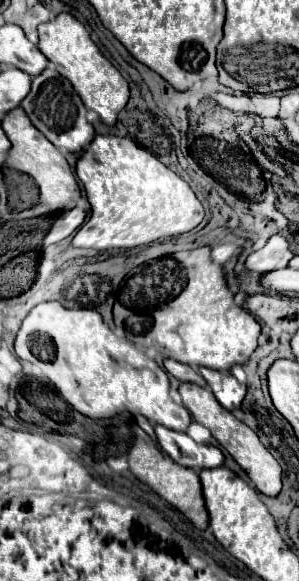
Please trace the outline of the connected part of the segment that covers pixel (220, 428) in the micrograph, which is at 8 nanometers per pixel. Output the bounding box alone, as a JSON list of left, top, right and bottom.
[180,382,282,496]

